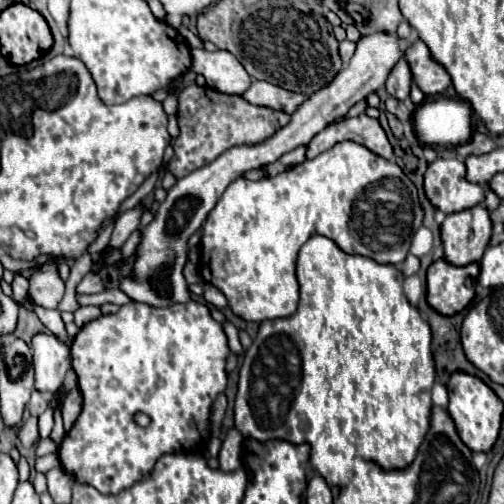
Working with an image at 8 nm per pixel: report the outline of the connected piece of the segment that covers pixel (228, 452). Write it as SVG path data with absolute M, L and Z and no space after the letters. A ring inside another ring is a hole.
M233 427L227 431L223 443L221 443L221 451L219 451L219 469L225 471L225 473L231 473L235 469L241 467L241 461L239 461L239 449L241 449L241 433Z

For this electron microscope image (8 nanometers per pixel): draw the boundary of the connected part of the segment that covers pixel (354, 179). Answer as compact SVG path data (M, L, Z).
M343 141L275 177L263 177L259 181L233 181L205 221L201 259L197 267L207 283L225 293L235 315L245 321L261 323L265 319L289 317L295 313L299 301L295 261L301 245L311 235L325 235L347 253L365 255L379 263L399 265L407 257L413 233L421 223L423 209L419 193L403 169L355 141Z

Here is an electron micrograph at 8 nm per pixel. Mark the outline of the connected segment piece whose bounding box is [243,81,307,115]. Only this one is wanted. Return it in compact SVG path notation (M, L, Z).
M253 81L251 87L243 93L243 99L247 99L253 105L279 109L279 111L285 111L291 115L307 97L301 93L291 93L287 89L271 85L267 81Z

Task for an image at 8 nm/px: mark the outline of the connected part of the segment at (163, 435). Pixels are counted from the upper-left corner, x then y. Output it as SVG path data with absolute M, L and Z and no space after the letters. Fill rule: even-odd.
M197 301L165 309L127 303L121 305L117 313L87 323L75 335L71 345L73 371L77 373L83 393L83 411L59 449L59 459L65 471L77 481L93 485L101 493L119 493L149 475L159 455L207 449L211 401L225 391L225 363L229 353L223 327L211 317L209 307ZM137 413L149 415L151 425L139 427L135 423Z

